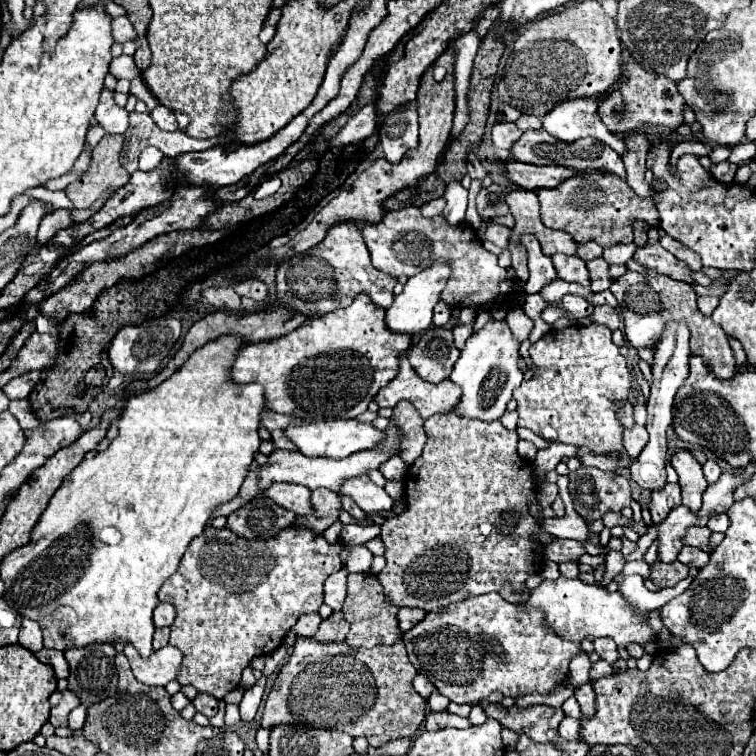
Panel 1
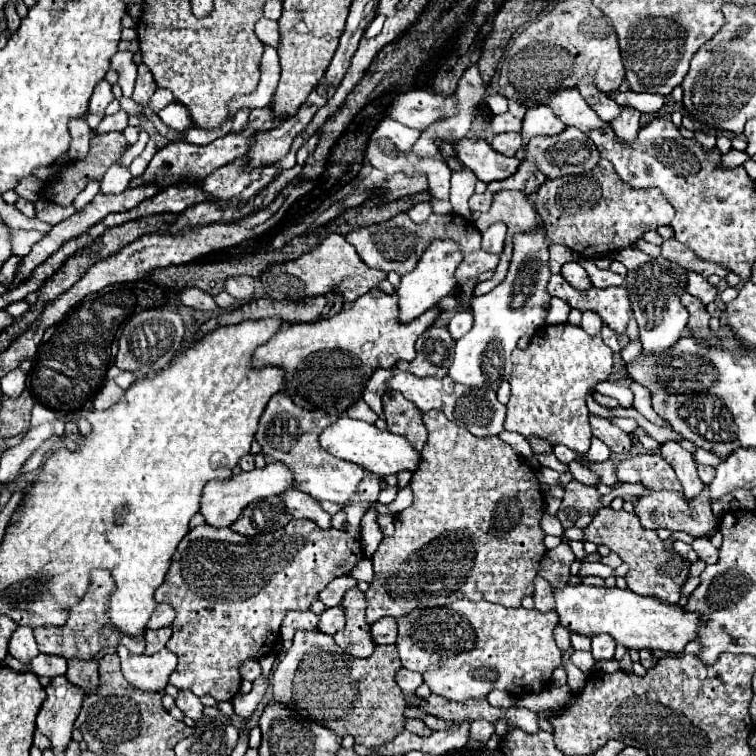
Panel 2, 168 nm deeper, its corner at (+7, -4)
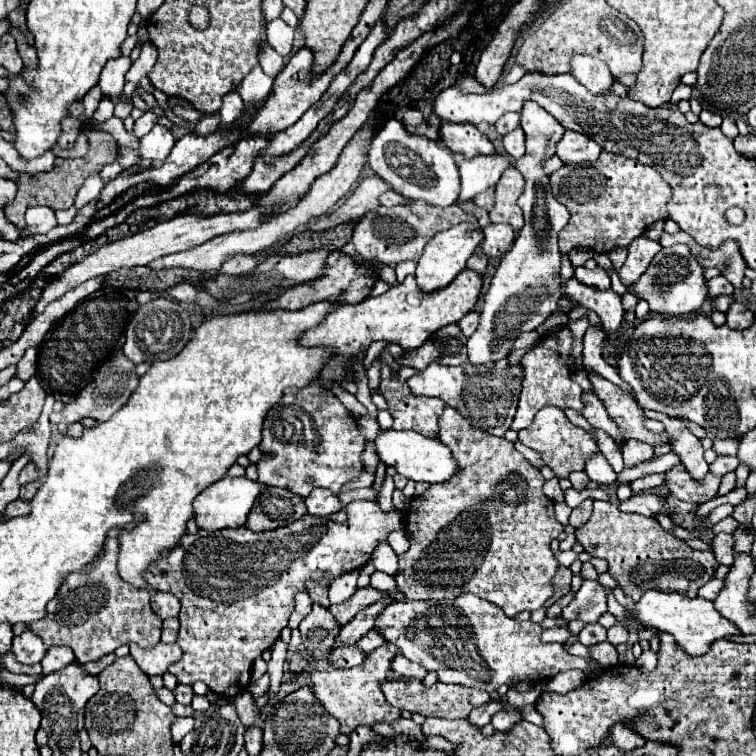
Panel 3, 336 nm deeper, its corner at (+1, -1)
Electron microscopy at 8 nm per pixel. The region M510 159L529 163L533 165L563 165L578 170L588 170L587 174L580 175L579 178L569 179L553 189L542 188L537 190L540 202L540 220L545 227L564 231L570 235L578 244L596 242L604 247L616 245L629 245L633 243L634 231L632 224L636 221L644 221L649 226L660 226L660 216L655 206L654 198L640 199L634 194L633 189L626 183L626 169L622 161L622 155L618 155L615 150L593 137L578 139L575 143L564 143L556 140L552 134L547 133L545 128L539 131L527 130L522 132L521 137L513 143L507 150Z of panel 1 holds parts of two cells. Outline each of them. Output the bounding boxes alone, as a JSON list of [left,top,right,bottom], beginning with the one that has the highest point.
[[507,128,626,180],[536,170,660,248]]

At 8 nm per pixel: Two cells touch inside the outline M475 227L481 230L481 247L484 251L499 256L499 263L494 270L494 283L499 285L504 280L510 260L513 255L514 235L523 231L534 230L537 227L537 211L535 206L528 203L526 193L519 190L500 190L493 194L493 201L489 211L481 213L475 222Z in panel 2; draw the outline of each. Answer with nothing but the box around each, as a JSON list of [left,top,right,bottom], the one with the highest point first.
[[475,190,537,285],[481,222,507,256]]

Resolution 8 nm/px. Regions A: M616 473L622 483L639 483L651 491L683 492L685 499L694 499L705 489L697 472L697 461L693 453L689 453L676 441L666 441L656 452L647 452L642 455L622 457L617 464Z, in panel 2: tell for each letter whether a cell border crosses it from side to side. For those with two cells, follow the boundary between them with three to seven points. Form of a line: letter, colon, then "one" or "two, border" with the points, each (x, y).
A: two, border (658, 451), (674, 471), (681, 491)

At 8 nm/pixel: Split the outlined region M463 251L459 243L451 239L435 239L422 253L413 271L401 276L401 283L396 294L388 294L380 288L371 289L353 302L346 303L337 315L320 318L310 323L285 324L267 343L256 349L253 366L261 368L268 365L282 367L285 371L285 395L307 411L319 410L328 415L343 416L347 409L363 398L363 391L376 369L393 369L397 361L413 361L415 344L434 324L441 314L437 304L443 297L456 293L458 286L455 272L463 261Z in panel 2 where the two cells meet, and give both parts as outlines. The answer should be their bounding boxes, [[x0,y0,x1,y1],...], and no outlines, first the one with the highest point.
[[396,239,463,322],[253,288,441,416]]

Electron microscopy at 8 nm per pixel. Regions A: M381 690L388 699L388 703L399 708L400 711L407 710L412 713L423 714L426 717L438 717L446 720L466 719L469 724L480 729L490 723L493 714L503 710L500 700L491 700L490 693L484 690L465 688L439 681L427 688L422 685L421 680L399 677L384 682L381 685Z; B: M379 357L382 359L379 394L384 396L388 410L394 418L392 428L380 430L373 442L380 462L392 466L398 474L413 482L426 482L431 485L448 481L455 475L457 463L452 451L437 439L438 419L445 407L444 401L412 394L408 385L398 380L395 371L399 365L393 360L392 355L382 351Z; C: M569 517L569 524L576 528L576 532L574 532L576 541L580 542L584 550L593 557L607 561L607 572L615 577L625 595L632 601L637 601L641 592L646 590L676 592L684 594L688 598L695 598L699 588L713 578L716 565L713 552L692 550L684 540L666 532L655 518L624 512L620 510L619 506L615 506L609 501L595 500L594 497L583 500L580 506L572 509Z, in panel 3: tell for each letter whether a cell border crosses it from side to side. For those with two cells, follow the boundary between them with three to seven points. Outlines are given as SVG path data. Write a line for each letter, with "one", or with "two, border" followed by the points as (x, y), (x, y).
A: two, border (491, 701), (475, 707), (466, 718)
B: two, border (391, 428), (411, 429), (428, 437), (436, 438)
C: two, border (595, 500), (592, 504), (590, 517), (576, 528)

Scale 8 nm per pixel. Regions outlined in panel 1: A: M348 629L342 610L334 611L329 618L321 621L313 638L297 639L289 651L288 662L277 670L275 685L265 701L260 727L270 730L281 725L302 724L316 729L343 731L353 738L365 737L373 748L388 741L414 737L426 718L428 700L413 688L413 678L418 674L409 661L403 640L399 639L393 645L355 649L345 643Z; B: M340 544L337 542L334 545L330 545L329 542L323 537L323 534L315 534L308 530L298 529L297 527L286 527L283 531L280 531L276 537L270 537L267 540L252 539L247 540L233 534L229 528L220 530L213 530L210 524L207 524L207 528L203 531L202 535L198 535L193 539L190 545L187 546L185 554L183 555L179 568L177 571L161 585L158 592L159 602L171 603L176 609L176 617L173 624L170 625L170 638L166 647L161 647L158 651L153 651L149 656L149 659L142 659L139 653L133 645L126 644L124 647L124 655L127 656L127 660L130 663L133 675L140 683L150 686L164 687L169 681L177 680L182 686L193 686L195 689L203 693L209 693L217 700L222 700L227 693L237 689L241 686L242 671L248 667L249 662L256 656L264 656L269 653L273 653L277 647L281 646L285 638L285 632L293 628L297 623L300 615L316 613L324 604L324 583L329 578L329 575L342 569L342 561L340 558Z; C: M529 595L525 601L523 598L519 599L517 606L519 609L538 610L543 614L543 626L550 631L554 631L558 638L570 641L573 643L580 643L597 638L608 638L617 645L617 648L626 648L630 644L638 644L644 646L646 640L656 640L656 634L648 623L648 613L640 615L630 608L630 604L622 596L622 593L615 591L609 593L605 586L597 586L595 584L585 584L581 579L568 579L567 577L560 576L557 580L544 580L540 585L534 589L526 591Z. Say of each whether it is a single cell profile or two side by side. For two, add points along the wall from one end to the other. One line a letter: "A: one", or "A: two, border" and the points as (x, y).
A: two, border (311, 638), (319, 642), (343, 640)
B: two, border (168, 645), (171, 644), (181, 653), (177, 679)
C: one

